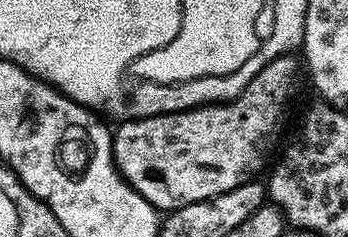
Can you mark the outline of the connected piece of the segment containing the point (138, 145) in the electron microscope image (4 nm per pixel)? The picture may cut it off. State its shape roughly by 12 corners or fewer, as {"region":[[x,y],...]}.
{"region":[[297,79],[122,122],[113,162],[168,213],[250,182]]}

